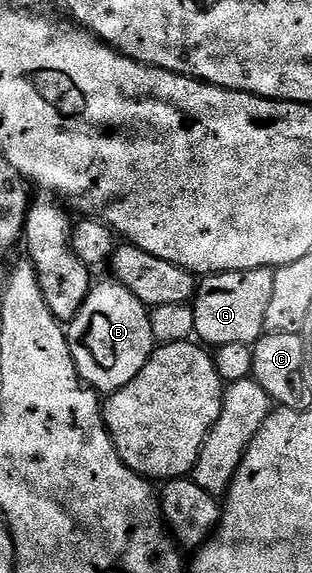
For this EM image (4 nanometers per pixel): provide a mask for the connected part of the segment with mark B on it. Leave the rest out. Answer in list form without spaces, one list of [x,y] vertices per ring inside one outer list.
[[[117,281],[109,282],[95,282],[91,286],[84,305],[76,317],[69,320],[66,333],[79,379],[99,393],[124,389],[124,385],[128,385],[128,381],[144,369],[156,346],[150,311],[136,297],[136,293]]]

